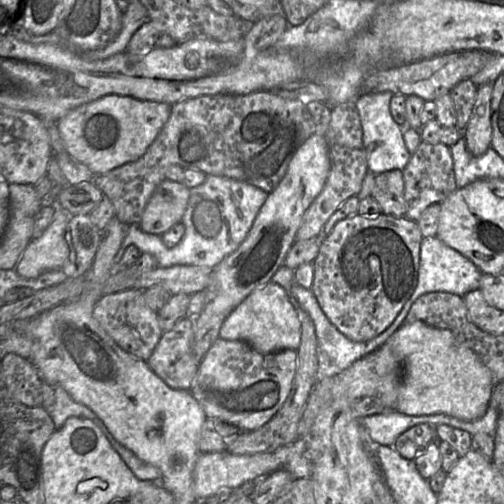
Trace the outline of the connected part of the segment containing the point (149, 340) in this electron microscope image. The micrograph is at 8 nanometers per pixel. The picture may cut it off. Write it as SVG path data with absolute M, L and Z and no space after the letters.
M140 289L103 295L94 306L93 316L121 349L143 361L150 358L163 334L158 314L147 306Z

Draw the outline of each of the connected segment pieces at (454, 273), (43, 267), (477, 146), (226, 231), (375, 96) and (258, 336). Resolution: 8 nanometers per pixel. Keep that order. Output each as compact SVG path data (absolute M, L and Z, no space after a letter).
M437 236L424 237L421 241L420 247L420 264L417 286L410 298L405 302L395 320L384 331L391 336L404 323L413 303L421 295L441 291L463 297L466 293L479 288L482 274L482 271L469 258L446 245Z
M57 208L51 224L40 237L29 242L16 264L20 276L34 279L46 271L62 269L69 255L66 234L70 216L66 210Z
M493 83L478 86L476 100L471 117L464 130L461 130L466 140L468 151L473 156L480 156L491 146L491 98Z
M206 175L202 184L190 189L187 208L181 221L185 226L181 241L169 248L165 246L160 235L146 233L139 223L132 223L127 226L124 240L113 259L113 269L121 268L122 256L131 244L137 246L140 253L152 254L157 259L159 267L195 265L213 268L245 240L268 194L245 182Z
M382 91L360 95L355 99L363 131L368 170L374 174L394 169L402 171L412 156L404 143L403 128L393 120L390 112L393 95L391 91Z
M270 281L252 291L228 314L220 328L219 337L244 341L261 353L282 349L296 350L301 340L298 307L290 300L289 293L283 287Z

